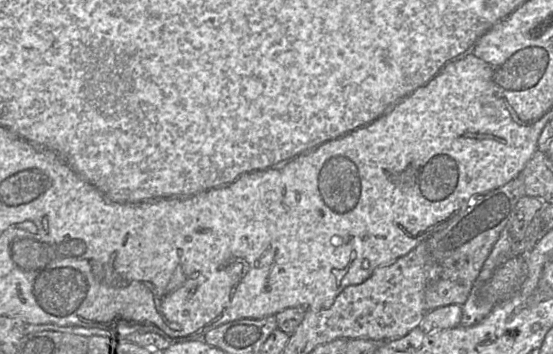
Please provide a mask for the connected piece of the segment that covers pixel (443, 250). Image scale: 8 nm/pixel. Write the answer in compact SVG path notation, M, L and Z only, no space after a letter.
M521 178L475 197L468 207L448 224L425 239L432 256L432 266L425 290L427 311L450 304L463 305L472 290L484 262L513 215L518 201L526 196Z

